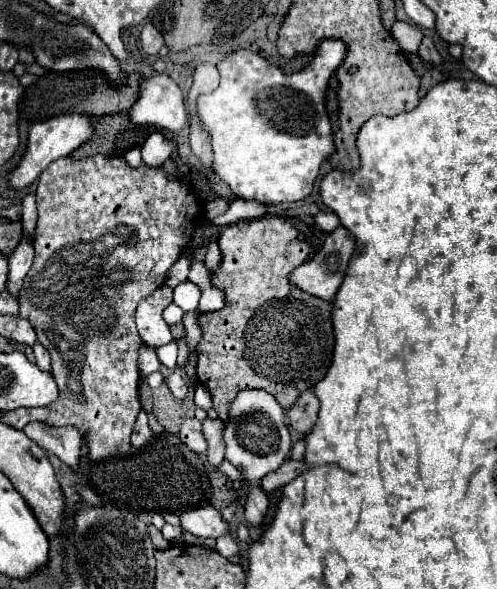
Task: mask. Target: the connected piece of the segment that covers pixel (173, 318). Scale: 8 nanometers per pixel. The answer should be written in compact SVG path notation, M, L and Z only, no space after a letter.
M169 304L169 306L163 310L163 320L165 320L167 324L179 324L181 318L183 318L183 310L177 308L175 304Z

